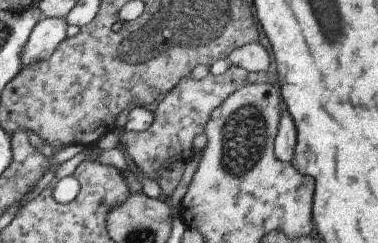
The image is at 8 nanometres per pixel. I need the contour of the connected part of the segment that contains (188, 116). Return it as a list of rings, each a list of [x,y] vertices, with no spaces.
[[[229,65],[222,74],[207,73],[200,79],[192,79],[183,76],[174,87],[163,97],[156,109],[153,111],[153,121],[150,126],[142,132],[126,130],[120,138],[116,138],[111,131],[105,132],[97,142],[87,145],[83,151],[75,154],[64,162],[55,172],[57,179],[72,174],[72,171],[82,161],[96,160],[100,150],[111,149],[115,144],[121,142],[125,152],[132,158],[139,172],[150,180],[154,180],[160,187],[162,197],[168,200],[180,179],[184,165],[193,156],[192,139],[203,132],[206,119],[212,109],[215,109],[231,92],[247,82],[248,73],[239,66]]]

